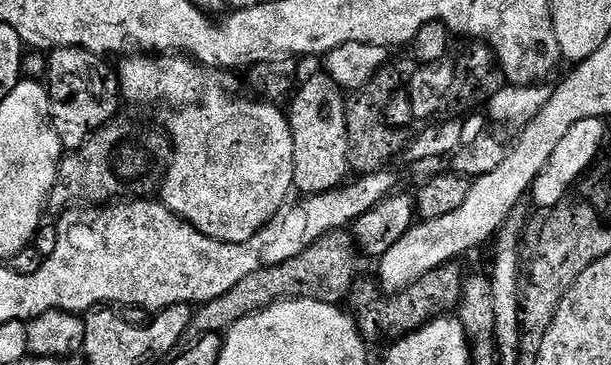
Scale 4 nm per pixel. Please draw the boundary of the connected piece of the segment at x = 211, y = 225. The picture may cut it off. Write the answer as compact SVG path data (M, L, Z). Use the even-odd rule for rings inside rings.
M132 54L129 60L124 60L118 67L118 79L120 82L120 94L125 101L137 104L140 108L157 108L160 116L164 119L162 125L170 141L170 159L168 170L164 174L163 181L158 189L159 199L176 216L182 217L187 224L192 224L202 234L206 234L215 240L230 242L231 244L241 244L246 242L246 238L254 238L258 230L262 230L269 222L279 214L281 208L289 203L294 192L294 138L292 137L292 127L288 125L287 115L280 112L275 103L253 98L251 95L243 96L240 93L240 84L235 80L231 71L222 68L209 68L207 64L189 58L184 54Z

